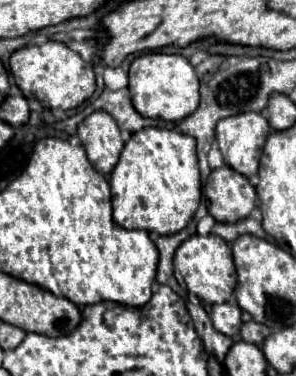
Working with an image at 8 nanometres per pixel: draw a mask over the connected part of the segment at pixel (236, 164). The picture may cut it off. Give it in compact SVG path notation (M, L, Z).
M245 112L219 120L215 129L215 140L225 162L251 178L257 174L261 148L271 134L269 122L257 112Z

